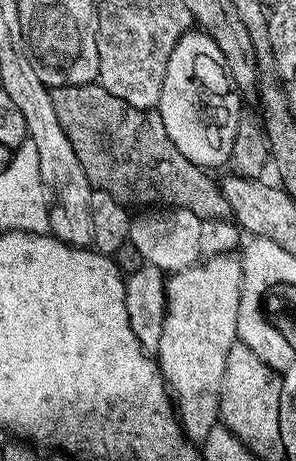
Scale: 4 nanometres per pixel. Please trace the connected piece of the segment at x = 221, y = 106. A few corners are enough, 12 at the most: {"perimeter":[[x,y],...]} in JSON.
{"perimeter":[[203,30],[174,46],[158,111],[180,153],[228,164],[242,115]]}

